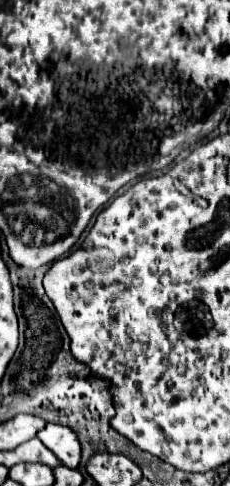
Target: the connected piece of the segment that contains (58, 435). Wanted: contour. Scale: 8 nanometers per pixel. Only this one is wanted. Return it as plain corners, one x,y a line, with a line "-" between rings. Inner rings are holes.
47,423
47,427
37,433
37,437
43,441
45,447
49,447
57,455
57,459
63,465
67,465
69,469
79,467
79,463
81,463
81,443
79,443
77,435
73,433
73,429
69,429
65,425

